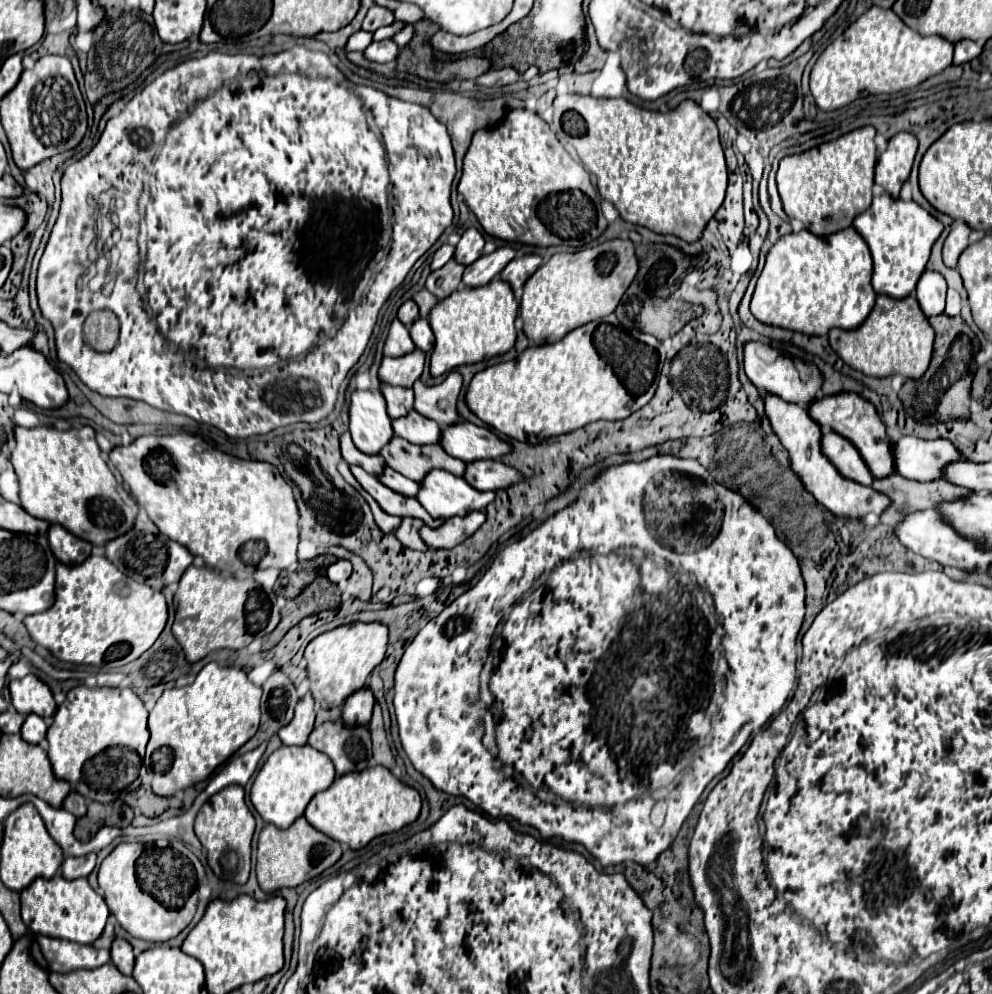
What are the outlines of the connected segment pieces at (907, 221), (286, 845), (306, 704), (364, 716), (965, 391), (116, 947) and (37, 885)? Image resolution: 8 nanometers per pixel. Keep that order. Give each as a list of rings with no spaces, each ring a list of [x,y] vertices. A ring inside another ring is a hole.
[[[880,194],[874,196],[868,210],[856,216],[852,226],[866,240],[872,252],[874,260],[872,286],[876,294],[886,294],[892,298],[906,298],[908,294],[912,294],[918,278],[926,268],[932,244],[942,234],[942,222],[936,220],[928,210],[924,210],[914,200],[904,202],[900,198]]]
[[[298,818],[288,830],[280,830],[272,824],[266,824],[258,838],[258,884],[264,892],[276,892],[280,888],[294,888],[306,880],[320,876],[326,868],[338,862],[342,856],[342,848],[336,840],[316,830],[308,824],[306,818]]]
[[[308,692],[298,704],[296,704],[296,710],[294,710],[294,718],[288,726],[284,726],[278,736],[280,740],[286,744],[286,746],[302,746],[306,744],[312,728],[314,728],[314,698],[312,694]]]
[[[362,688],[358,692],[354,692],[348,702],[346,708],[342,712],[342,720],[348,726],[356,726],[356,724],[368,724],[372,718],[372,708],[374,708],[374,694],[370,688]]]
[[[946,314],[932,316],[930,324],[936,332],[934,354],[930,368],[918,380],[906,380],[900,390],[902,404],[910,410],[910,414],[922,424],[938,424],[946,420],[968,418],[968,404],[970,404],[970,384],[974,378],[974,356],[976,356],[976,334],[972,328],[962,320],[962,316],[948,318]]]
[[[116,938],[112,942],[112,964],[126,976],[132,974],[132,968],[134,968],[134,952],[132,952],[132,946],[130,942],[126,942],[124,938]]]
[[[54,876],[50,880],[36,878],[28,888],[20,892],[20,896],[22,896],[22,920],[34,934],[64,938],[78,944],[92,944],[102,934],[108,920],[108,906],[104,898],[90,888],[86,878],[76,880],[66,880],[64,876]]]

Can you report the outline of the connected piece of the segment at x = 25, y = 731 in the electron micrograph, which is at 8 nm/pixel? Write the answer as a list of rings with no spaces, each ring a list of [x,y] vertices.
[[[28,714],[24,718],[24,726],[22,726],[20,734],[22,734],[22,738],[26,742],[40,744],[46,738],[46,730],[48,730],[48,726],[46,726],[46,722],[38,714]]]

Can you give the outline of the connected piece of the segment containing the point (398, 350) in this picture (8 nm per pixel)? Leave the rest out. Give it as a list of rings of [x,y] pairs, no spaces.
[[[394,320],[392,326],[390,326],[390,332],[388,332],[388,340],[386,340],[386,346],[384,346],[384,354],[396,358],[396,356],[410,354],[412,350],[416,350],[416,346],[414,346],[414,342],[410,338],[408,328],[400,320]]]

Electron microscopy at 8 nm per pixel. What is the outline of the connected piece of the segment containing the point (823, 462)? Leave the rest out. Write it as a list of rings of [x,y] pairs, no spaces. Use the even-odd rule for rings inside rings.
[[[768,394],[766,396],[766,416],[770,418],[772,430],[782,440],[782,446],[790,454],[792,472],[800,478],[800,482],[804,482],[804,488],[824,508],[832,510],[832,514],[836,514],[840,518],[846,518],[846,520],[862,520],[870,512],[876,514],[876,516],[882,516],[882,512],[890,506],[886,494],[880,494],[878,490],[872,490],[872,488],[864,488],[864,486],[844,478],[832,466],[832,462],[828,462],[828,458],[824,458],[824,454],[820,450],[822,428],[818,426],[816,420],[810,418],[806,408],[800,408],[798,404],[790,404],[790,402],[784,402],[782,398],[776,398],[776,396]]]

